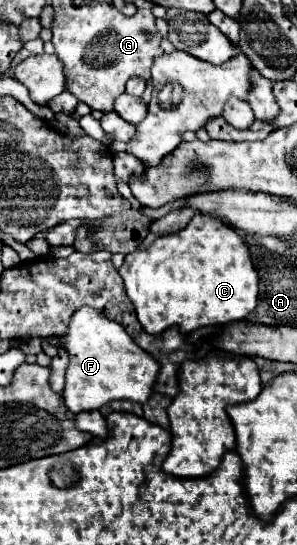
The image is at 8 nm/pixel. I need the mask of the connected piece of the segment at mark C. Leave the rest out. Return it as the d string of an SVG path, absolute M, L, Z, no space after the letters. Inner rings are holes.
M196 213L182 231L154 237L152 243L142 243L140 249L126 255L120 275L124 279L126 293L134 303L138 321L150 335L158 335L170 327L178 327L180 333L192 333L198 327L226 325L246 319L258 305L258 273L254 269L248 245L230 225L222 223L218 217L202 213Z

